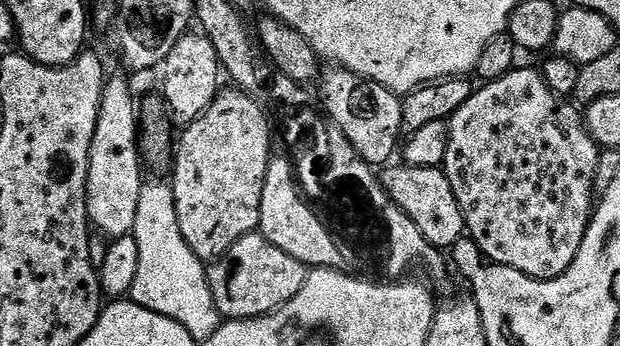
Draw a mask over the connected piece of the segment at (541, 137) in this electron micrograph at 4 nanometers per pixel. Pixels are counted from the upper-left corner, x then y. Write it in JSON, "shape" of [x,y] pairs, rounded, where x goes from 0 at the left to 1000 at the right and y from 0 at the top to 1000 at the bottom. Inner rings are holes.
{"shape":[[[832,197],[824,202],[815,220],[808,220],[802,231],[774,246],[756,277],[756,289],[750,289],[744,301],[744,312],[737,312],[737,324],[729,329],[721,353],[721,436],[718,439],[718,462],[711,483],[716,503],[724,509],[724,532],[731,532],[731,566],[737,566],[737,590],[744,590],[744,613],[747,616],[747,633],[753,650],[752,673],[769,705],[773,725],[779,731],[781,749],[787,760],[800,769],[813,769],[815,775],[827,775],[834,786],[840,786],[847,798],[855,803],[865,803],[866,809],[885,809],[887,803],[897,803],[905,798],[918,775],[918,763],[924,763],[924,751],[931,751],[931,728],[937,728],[937,694],[944,694],[944,671],[953,653],[953,624],[960,616],[960,598],[963,592],[963,552],[960,543],[960,512],[963,509],[963,462],[966,460],[968,422],[956,405],[956,393],[947,376],[947,355],[942,332],[937,327],[932,303],[923,301],[913,283],[900,283],[892,266],[892,254],[885,254],[885,243],[879,243],[874,211],[868,199],[863,202],[842,202],[842,197]]]}

